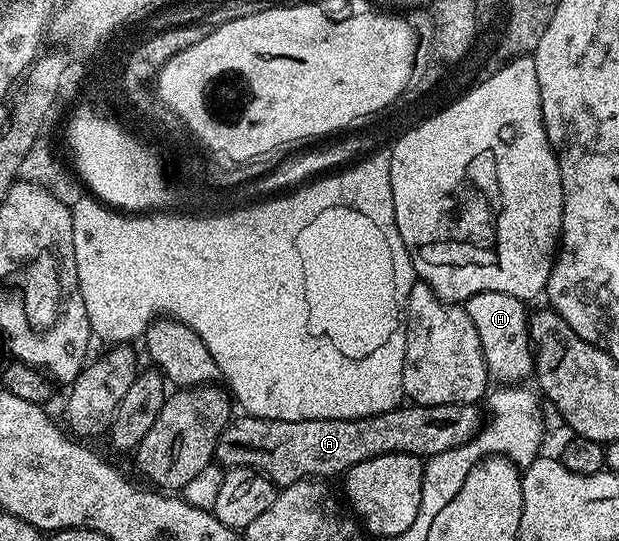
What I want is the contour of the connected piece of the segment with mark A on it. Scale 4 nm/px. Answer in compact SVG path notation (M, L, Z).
M402 404L396 410L375 414L372 418L351 420L267 420L252 416L237 416L230 421L219 436L215 458L222 467L242 466L272 480L274 486L284 488L306 480L325 480L328 474L344 475L352 466L380 454L414 454L428 460L436 454L466 446L477 437L483 425L482 407L468 406L419 406Z

